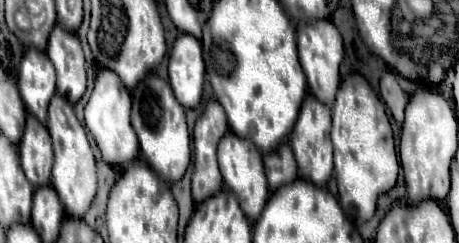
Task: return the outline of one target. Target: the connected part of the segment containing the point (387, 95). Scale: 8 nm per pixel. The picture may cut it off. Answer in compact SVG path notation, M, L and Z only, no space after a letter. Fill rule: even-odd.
M387 70L381 76L381 98L387 104L391 116L401 124L403 122L403 110L407 104L407 94L401 90L397 74L393 70Z

